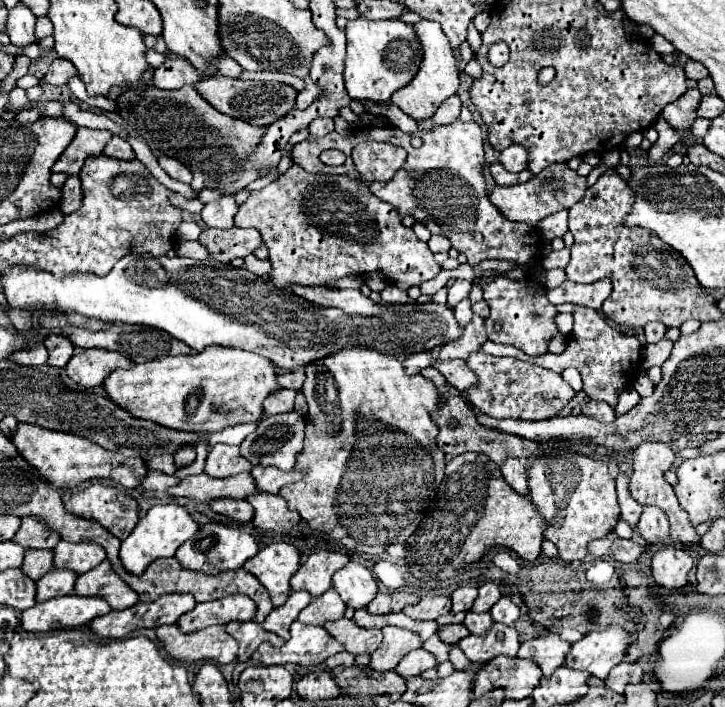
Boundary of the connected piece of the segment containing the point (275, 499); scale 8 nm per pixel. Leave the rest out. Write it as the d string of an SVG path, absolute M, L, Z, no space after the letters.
M257 493L249 495L247 501L255 509L253 523L265 531L283 531L295 527L301 517L297 511L291 511L287 507L287 501L281 495L271 495L271 493Z

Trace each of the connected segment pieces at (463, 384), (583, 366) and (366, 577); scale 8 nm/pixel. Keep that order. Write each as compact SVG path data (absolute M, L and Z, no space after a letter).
M435 359L433 361L433 367L453 385L457 387L459 391L471 387L475 383L475 377L473 373L467 369L465 361L461 359L449 359L449 361L441 361L441 359Z
M581 305L573 311L573 317L575 317L575 325L571 335L567 337L567 349L561 355L529 357L523 355L519 349L513 349L511 345L497 345L493 341L485 341L485 345L481 345L479 351L501 355L501 357L511 355L515 359L531 361L545 369L553 369L557 373L561 373L565 367L575 367L583 377L583 391L587 393L587 397L601 397L603 401L609 401L611 407L615 407L619 393L625 389L625 385L629 385L627 369L639 369L641 365L641 343L635 337L623 335L619 329L611 327L595 309Z
M349 561L343 569L339 569L333 575L333 587L345 601L345 605L359 609L367 607L369 601L373 601L377 593L377 579L373 575L373 569L359 561Z

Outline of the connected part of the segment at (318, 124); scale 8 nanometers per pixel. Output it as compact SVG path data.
M315 119L309 125L309 135L313 137L325 137L331 131L333 131L333 119Z

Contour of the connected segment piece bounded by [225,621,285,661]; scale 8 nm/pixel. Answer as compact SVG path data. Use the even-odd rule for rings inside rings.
M231 621L225 625L225 631L239 641L239 661L247 661L263 641L269 641L273 647L281 647L285 643L275 633L265 631L257 621Z

